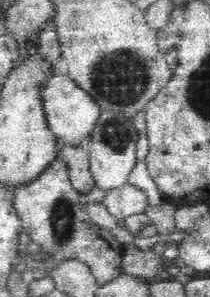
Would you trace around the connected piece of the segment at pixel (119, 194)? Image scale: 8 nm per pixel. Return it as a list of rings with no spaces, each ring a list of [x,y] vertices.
[[[130,181],[107,191],[103,203],[119,221],[126,216],[140,214],[148,208],[146,191],[138,188]]]

